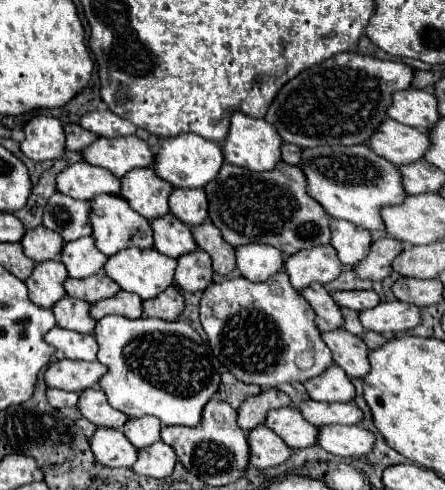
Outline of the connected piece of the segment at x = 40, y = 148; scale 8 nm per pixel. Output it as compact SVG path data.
M34 116L26 126L26 140L20 144L30 160L58 160L66 152L64 124L52 116Z

